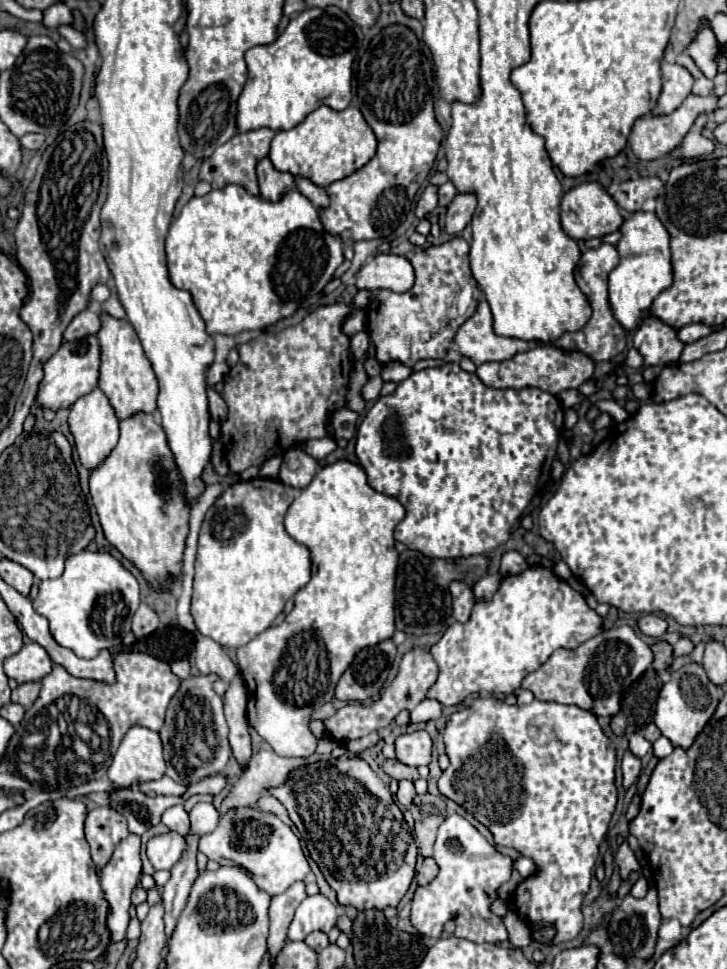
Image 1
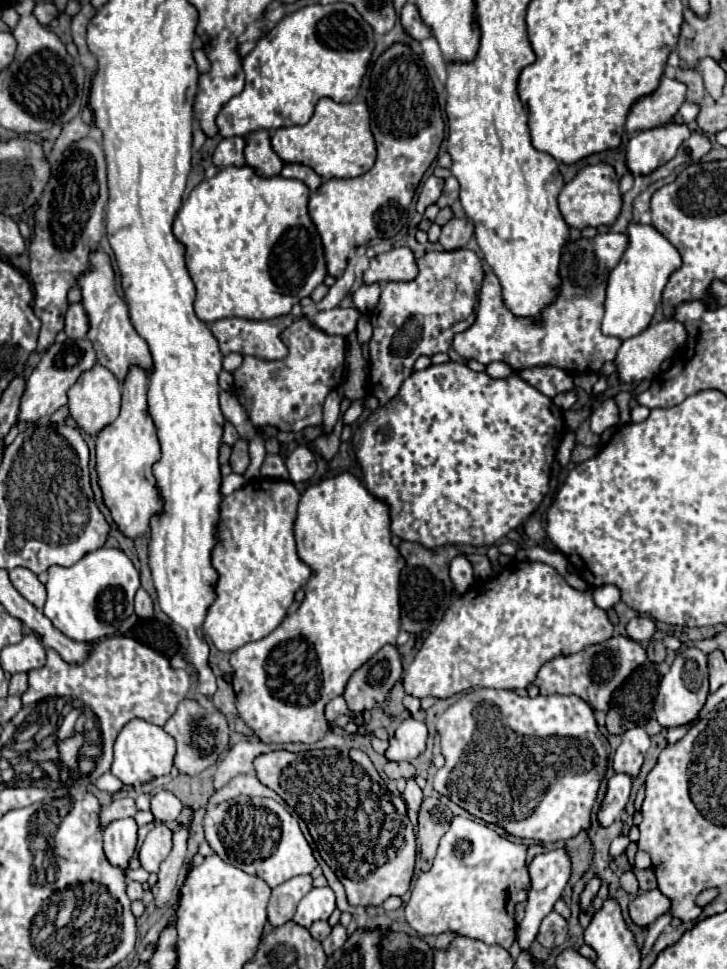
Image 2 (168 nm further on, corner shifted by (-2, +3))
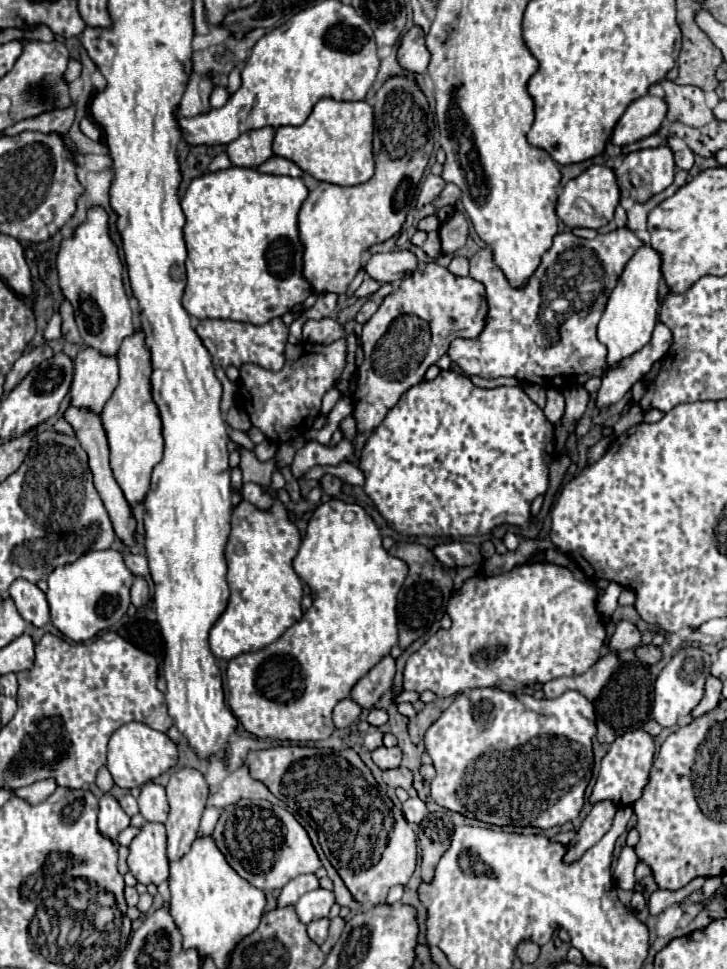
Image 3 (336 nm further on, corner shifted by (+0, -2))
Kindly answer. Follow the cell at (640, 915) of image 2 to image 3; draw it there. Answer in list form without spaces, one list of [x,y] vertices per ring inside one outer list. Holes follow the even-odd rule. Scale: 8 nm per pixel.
[[[698,877],[698,879],[692,879],[686,887],[678,889],[678,891],[664,891],[664,889],[654,891],[654,893],[650,895],[650,899],[648,899],[648,909],[650,909],[650,913],[652,913],[652,915],[658,915],[658,913],[662,913],[664,909],[668,909],[670,905],[682,903],[692,891],[700,889],[700,887],[704,885],[704,881],[706,881],[706,879]]]

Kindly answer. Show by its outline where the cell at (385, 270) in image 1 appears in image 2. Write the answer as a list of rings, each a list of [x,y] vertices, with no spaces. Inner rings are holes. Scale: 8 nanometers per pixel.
[[[394,248],[390,252],[378,254],[370,260],[368,270],[364,272],[364,284],[382,284],[382,282],[410,282],[416,278],[418,268],[410,248]]]

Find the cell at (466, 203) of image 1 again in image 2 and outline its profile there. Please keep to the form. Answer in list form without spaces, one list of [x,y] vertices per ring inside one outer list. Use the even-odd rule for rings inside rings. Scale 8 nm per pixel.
[[[454,218],[442,226],[440,244],[444,246],[444,250],[464,248],[472,236],[472,230],[474,230],[474,226],[472,226],[470,218]]]

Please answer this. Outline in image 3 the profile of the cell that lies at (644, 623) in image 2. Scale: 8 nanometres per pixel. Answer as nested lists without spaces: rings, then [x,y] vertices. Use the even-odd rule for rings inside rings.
[[[618,621],[616,623],[616,633],[612,635],[608,647],[614,653],[626,651],[626,649],[636,649],[640,645],[640,631],[636,629],[634,623],[630,621]]]

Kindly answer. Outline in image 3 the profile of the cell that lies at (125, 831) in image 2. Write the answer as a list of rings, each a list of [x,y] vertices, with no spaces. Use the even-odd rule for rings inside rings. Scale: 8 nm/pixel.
[[[104,793],[100,799],[100,811],[98,811],[98,829],[108,839],[116,841],[116,835],[124,831],[130,825],[130,817],[122,811],[120,803],[114,795]]]

